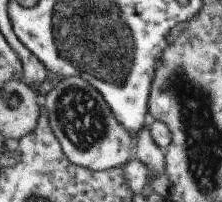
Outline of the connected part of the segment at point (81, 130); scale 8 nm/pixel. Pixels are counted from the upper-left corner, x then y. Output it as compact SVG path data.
M68 76L52 86L43 97L42 109L52 133L71 164L95 172L126 165L128 155L134 149L135 138L119 124L101 93L82 78Z

